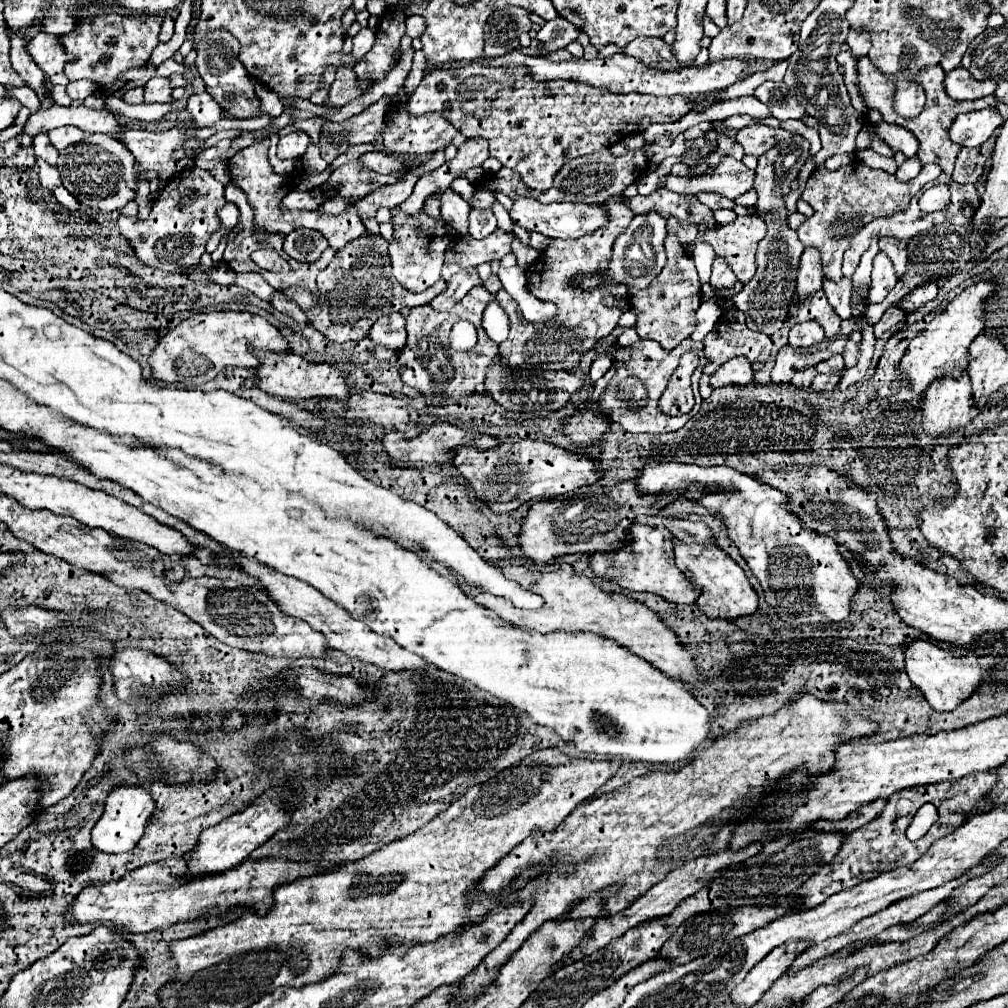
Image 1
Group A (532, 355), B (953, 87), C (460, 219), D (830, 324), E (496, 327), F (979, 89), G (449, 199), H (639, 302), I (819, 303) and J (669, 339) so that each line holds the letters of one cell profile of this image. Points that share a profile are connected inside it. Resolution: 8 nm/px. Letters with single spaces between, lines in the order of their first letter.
A
B F
C G
D I
E
H J

